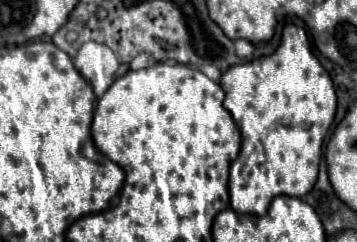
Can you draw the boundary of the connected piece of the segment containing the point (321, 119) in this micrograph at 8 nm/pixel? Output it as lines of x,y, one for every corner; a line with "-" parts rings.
285,24
281,42
273,54
255,58
247,64
229,66
221,74
219,84
225,90
223,106
231,112
235,124
241,130
241,152
229,168
231,208
241,214
261,216
269,208
269,202
279,194
297,198
305,196
317,180
321,146
337,108
337,96
331,76
313,54
305,30
295,24

